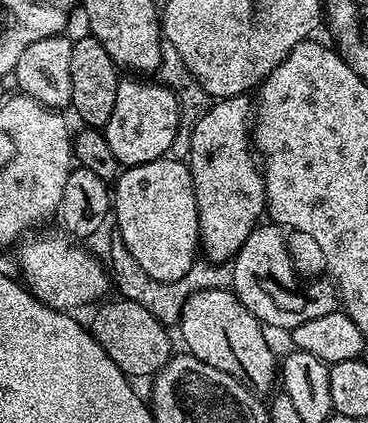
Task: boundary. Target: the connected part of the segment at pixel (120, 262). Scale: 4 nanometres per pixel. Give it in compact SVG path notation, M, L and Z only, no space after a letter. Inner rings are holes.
M115 227L111 232L107 249L109 249L109 268L114 279L115 276L117 278L119 288L124 293L122 295L126 297L128 301L141 304L147 311L153 313L159 322L166 326L173 326L178 323L187 298L197 291L224 290L232 287L232 272L228 265L206 264L203 262L195 263L185 276L181 276L180 280L165 282L153 280L153 278L148 276L148 273L141 268L137 260L133 258L128 248L126 248L118 227Z

